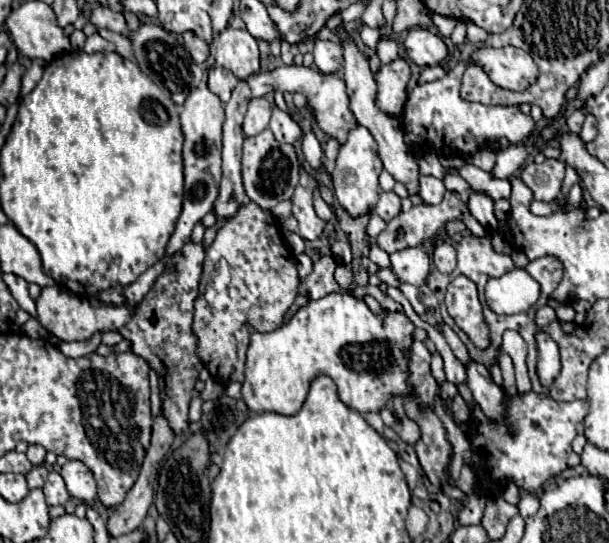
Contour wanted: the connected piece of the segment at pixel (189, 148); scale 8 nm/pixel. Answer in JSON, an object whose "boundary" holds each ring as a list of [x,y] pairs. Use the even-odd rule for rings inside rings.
{"boundary":[[[206,85],[192,89],[180,113],[180,125],[182,125],[182,135],[184,135],[184,207],[176,223],[176,229],[168,241],[168,249],[166,249],[168,255],[180,251],[180,245],[184,245],[184,241],[190,241],[190,233],[194,225],[202,221],[206,213],[212,211],[212,203],[220,187],[222,123],[224,123],[222,101]]]}

